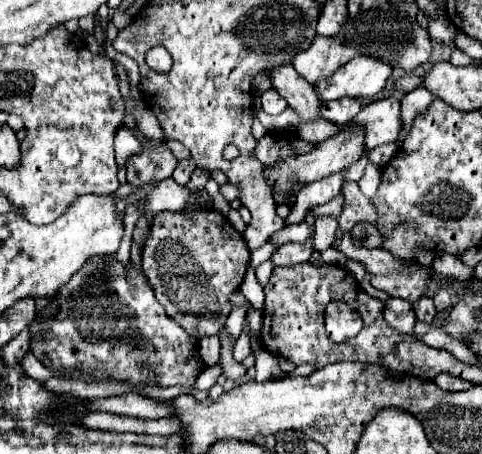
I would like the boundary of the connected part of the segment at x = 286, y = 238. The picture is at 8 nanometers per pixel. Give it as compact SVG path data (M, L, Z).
M306 222L294 224L294 226L284 226L280 232L276 232L272 238L268 238L268 242L272 242L274 246L282 246L288 242L304 242L308 240L312 234L312 228L308 228Z

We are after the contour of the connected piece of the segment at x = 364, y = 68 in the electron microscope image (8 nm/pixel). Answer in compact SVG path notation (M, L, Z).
M356 56L338 68L330 78L320 80L316 92L324 102L344 96L372 98L386 88L390 76L392 66L384 64L380 58Z

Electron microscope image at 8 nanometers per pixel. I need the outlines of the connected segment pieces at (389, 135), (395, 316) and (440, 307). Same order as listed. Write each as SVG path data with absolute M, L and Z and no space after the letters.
M384 98L364 106L354 124L362 124L366 128L368 150L382 144L398 142L404 130L404 120L400 118L400 100Z
M388 298L384 302L384 318L386 322L400 330L400 332L412 332L414 330L414 308L408 300L400 300L400 298Z
M444 288L438 290L432 300L434 300L434 306L436 306L438 312L446 312L446 310L452 306L452 296L450 296L450 292L444 290Z

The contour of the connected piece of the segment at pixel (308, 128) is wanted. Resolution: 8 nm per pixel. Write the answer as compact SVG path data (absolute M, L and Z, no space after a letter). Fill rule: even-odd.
M324 118L320 120L312 120L312 122L304 122L298 128L298 136L310 144L318 144L330 136L334 136L336 132L340 132L340 128L336 128L336 124L328 124Z

